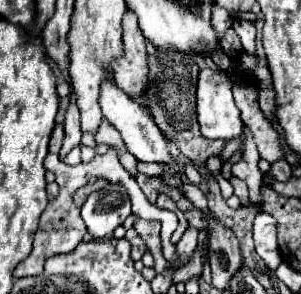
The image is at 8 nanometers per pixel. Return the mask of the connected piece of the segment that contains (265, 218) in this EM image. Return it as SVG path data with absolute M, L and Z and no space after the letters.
M257 213L253 221L253 241L257 255L271 267L277 269L281 263L281 251L277 245L277 233L275 233L275 219L269 213Z

